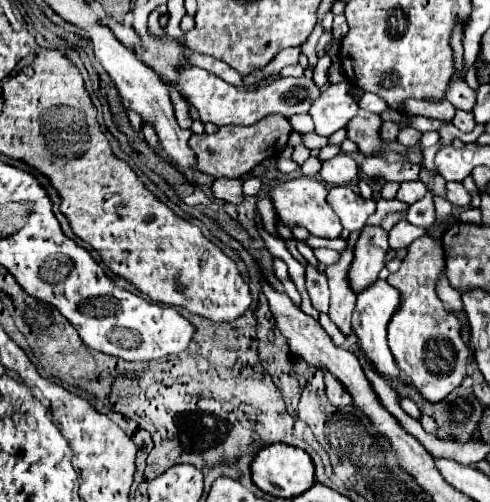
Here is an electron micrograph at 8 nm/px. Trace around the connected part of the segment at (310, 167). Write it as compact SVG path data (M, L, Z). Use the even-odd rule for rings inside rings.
M310 155L310 157L302 163L300 169L302 169L304 175L310 175L310 177L318 175L318 171L320 171L320 161L318 161L318 157L316 157L316 155Z

